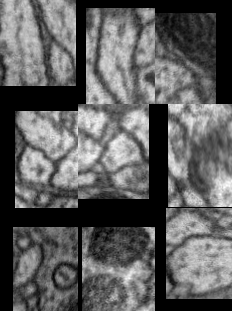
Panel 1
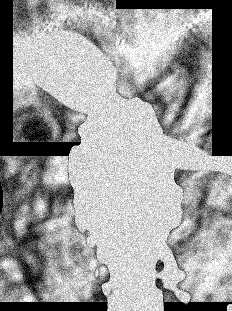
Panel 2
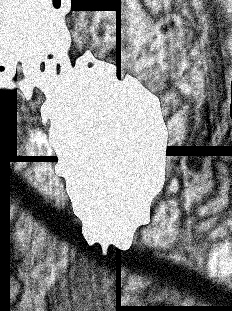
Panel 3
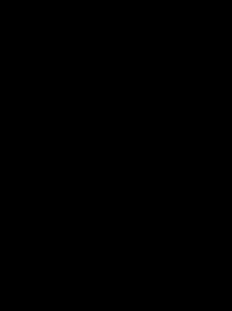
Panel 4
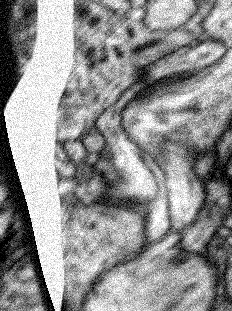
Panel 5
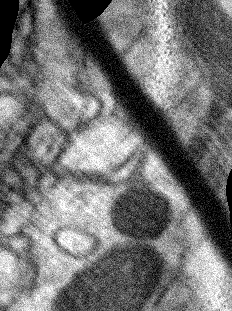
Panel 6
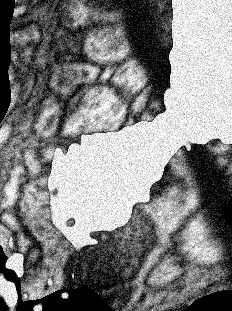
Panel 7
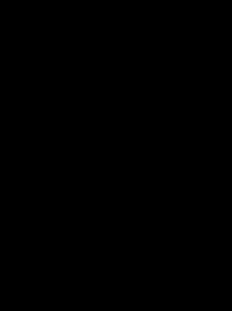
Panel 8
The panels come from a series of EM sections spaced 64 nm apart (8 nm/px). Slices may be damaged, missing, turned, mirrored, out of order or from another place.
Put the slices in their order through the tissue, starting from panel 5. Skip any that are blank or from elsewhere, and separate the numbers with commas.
5, 2, 3, 7, 6, 1

